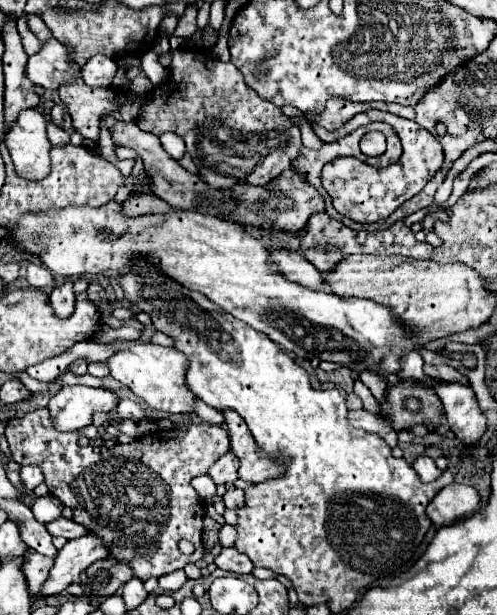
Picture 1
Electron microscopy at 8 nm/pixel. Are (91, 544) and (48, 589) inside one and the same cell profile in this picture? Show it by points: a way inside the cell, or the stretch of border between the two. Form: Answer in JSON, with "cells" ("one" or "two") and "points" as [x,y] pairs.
{"cells":"one","points":[[64,558],[55,585]]}

